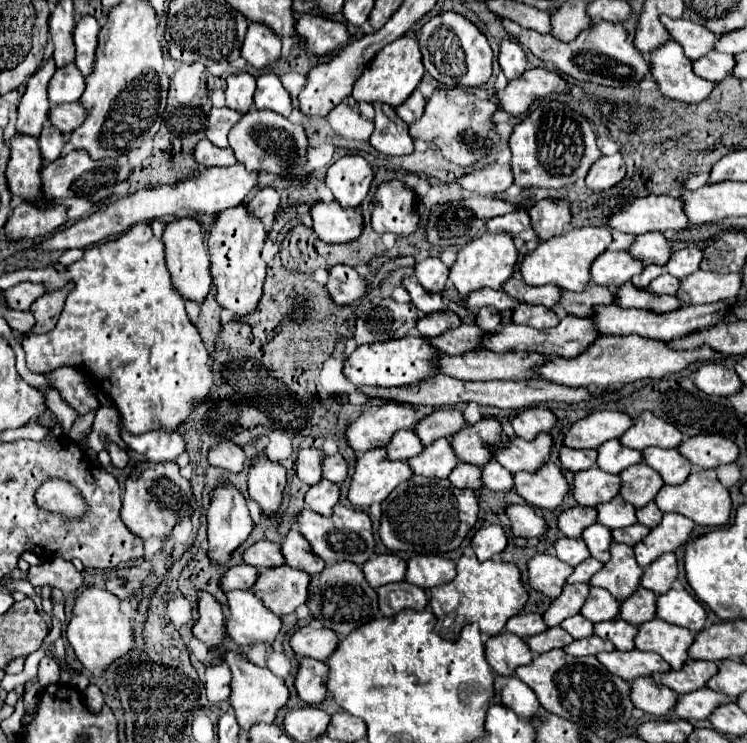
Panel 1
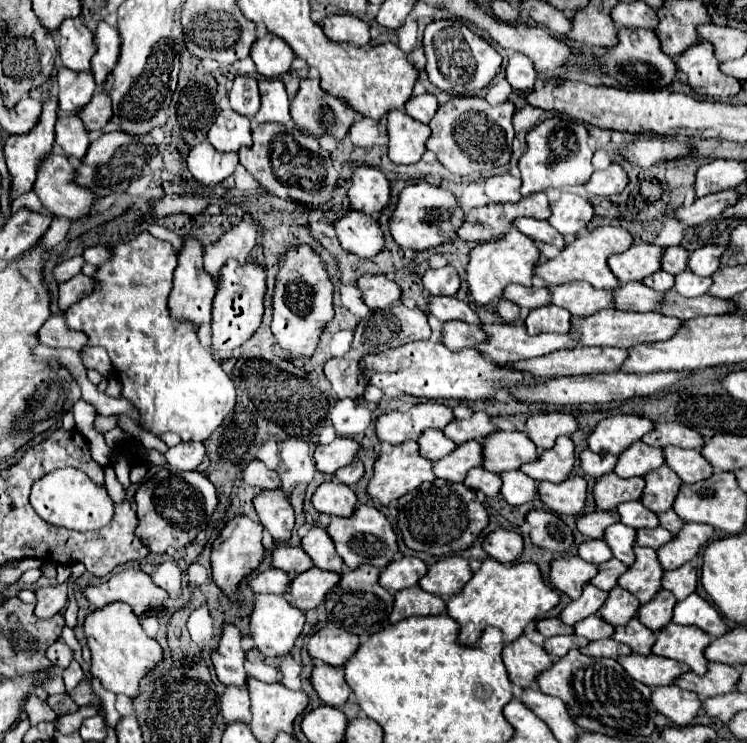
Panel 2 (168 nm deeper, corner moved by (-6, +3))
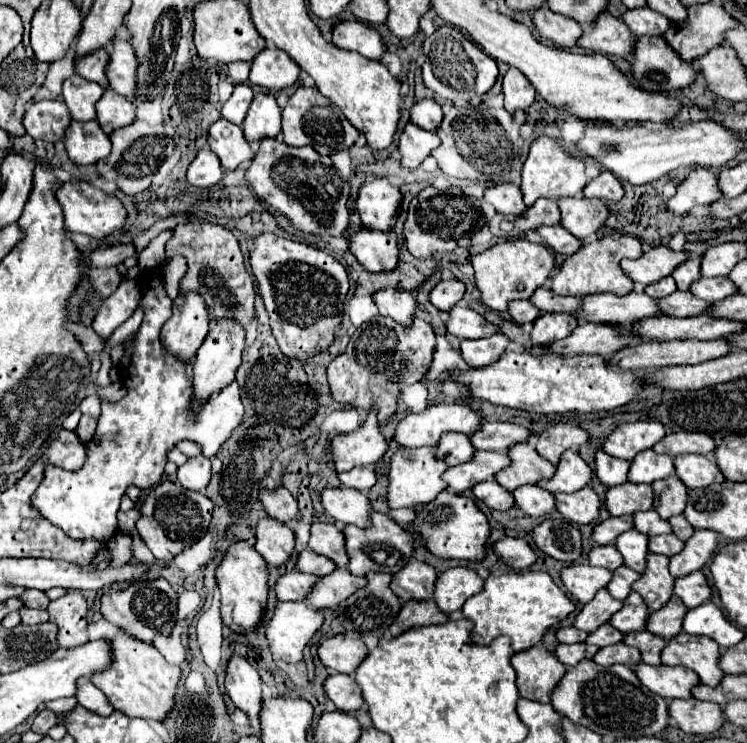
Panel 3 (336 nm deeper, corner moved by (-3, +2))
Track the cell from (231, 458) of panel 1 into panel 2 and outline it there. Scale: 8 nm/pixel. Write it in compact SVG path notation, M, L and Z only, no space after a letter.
M252 459L244 469L244 481L258 489L276 489L280 487L280 477L276 471L270 471L260 459Z

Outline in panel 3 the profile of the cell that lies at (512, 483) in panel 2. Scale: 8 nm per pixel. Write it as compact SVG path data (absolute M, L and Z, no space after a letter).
M521 486L513 492L517 506L535 518L545 518L555 510L555 494L541 490L541 486Z

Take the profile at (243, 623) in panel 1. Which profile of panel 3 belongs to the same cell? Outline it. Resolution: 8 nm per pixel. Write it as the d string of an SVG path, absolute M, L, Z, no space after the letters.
M277 602L275 614L267 626L273 656L285 662L301 662L305 646L323 626L323 620L323 612L305 602Z

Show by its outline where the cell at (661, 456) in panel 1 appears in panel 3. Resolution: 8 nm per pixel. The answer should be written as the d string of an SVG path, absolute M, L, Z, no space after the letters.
M681 454L675 458L677 476L683 484L691 488L705 488L713 482L723 482L725 476L721 474L719 466L711 456L697 456L697 454Z

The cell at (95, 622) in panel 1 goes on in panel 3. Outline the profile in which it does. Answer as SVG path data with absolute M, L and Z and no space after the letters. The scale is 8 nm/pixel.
M119 630L115 638L111 638L113 662L107 670L91 676L91 682L105 692L113 710L123 712L129 718L145 718L163 722L167 714L173 710L177 684L181 678L181 668L171 666L155 646L133 640L129 634Z

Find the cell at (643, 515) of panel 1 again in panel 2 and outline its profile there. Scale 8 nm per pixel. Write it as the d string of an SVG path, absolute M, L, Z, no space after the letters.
M670 509L670 511L666 511L666 513L660 513L658 515L658 519L660 519L660 525L664 527L664 529L668 529L668 531L672 531L672 533L678 533L680 531L680 527L684 525L684 521Z

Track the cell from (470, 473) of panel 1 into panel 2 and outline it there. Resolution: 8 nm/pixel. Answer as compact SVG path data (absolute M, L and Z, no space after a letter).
M476 467L468 471L468 477L464 479L464 485L468 485L474 491L480 491L486 497L494 497L500 493L502 479L496 473L488 473L484 467Z

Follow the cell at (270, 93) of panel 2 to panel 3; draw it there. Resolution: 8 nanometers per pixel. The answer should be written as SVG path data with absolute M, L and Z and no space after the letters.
M259 92L247 118L243 122L243 134L249 142L261 142L261 138L277 138L281 132L281 108L275 102L273 94Z

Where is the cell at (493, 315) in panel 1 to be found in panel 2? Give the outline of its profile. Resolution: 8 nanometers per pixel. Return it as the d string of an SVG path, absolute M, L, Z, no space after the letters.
M498 301L496 303L496 313L506 321L506 323L516 323L520 319L520 309L512 301Z

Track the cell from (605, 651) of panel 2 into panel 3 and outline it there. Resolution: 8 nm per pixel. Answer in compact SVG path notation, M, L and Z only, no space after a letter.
M613 644L613 646L605 646L601 648L595 658L597 664L601 666L613 666L613 664L625 664L625 666L637 666L641 662L641 652L637 648L631 648L627 644Z

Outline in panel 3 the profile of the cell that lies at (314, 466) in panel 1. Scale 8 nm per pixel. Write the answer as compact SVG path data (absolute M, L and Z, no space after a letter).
M372 408L365 426L349 434L339 434L331 440L337 472L349 472L355 466L377 464L383 458L389 444L379 430L377 413L377 408Z

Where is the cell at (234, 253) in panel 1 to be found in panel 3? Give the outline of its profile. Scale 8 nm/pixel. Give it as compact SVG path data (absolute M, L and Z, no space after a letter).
M219 320L215 324L215 328L209 330L203 346L199 348L195 362L193 362L193 402L191 402L191 410L199 412L201 406L205 404L205 400L211 398L211 394L223 390L227 384L231 384L235 380L235 372L241 364L241 352L245 346L245 328L239 326L233 320Z

